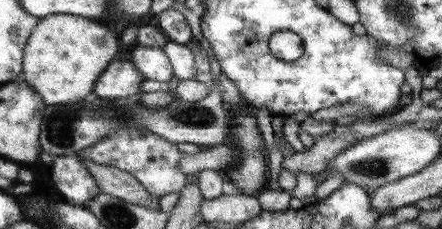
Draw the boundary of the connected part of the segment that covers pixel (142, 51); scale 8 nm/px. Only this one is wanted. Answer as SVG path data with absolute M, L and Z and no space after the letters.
M137 44L130 53L131 61L147 80L165 83L174 77L170 59L163 49Z

